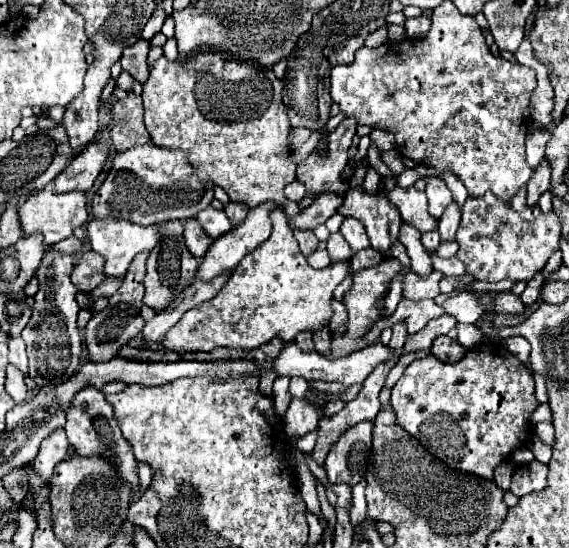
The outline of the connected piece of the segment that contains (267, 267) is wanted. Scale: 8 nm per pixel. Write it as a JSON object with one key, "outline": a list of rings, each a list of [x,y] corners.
{"outline":[[[284,210],[270,212],[272,234],[266,244],[248,254],[232,272],[230,280],[217,296],[192,310],[188,310],[182,320],[172,326],[164,338],[162,346],[168,352],[184,356],[186,352],[212,352],[214,348],[230,350],[256,350],[270,342],[272,338],[282,338],[286,344],[308,330],[318,332],[334,316],[332,292],[350,272],[348,262],[334,262],[328,268],[316,270],[302,256],[298,242],[288,228],[288,218]]]}

